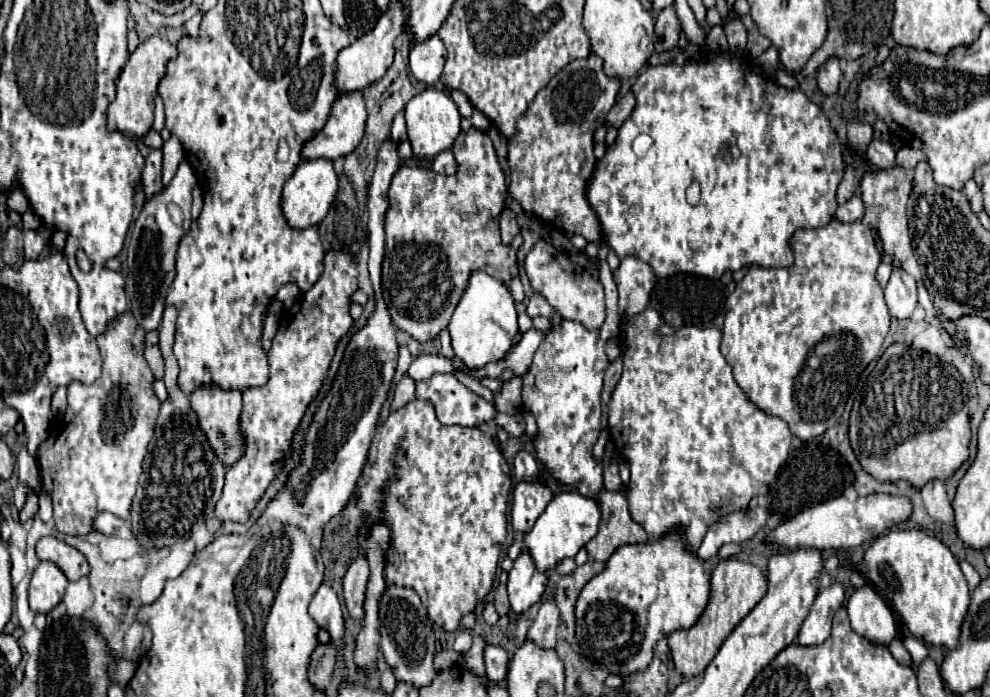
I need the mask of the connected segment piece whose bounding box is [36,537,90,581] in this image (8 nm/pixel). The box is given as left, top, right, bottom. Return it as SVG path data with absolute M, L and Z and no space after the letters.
M42 537L36 545L36 553L42 561L58 565L70 581L78 581L80 577L86 577L90 573L86 557L78 549L70 547L68 543L56 537Z

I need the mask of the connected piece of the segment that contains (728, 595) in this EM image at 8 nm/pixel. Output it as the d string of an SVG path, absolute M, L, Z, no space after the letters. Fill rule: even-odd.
M730 557L730 559L722 559L712 569L710 587L712 587L712 599L708 601L700 619L690 629L678 629L678 631L670 633L670 637L668 637L674 667L686 679L700 675L708 667L708 663L714 659L714 655L718 653L724 639L762 599L768 583L766 583L766 575L756 565Z

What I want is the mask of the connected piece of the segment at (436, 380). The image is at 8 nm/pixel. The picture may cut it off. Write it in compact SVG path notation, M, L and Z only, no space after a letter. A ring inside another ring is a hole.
M434 373L430 379L418 381L416 397L432 401L444 425L478 427L496 415L494 405L464 387L454 373Z

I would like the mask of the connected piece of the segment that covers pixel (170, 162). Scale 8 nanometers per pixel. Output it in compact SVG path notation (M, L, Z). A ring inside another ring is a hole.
M172 135L164 147L162 147L162 153L164 153L164 161L162 161L162 183L168 185L180 165L180 161L184 159L184 151L182 151L182 145L178 141L176 135Z

